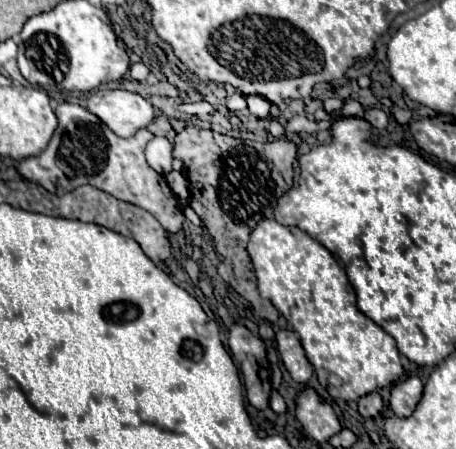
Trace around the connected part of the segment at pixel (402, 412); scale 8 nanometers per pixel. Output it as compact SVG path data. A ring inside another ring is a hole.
M409 376L407 380L393 386L391 400L389 400L391 410L399 418L409 418L413 414L415 406L419 404L421 396L423 396L423 382L417 376Z

